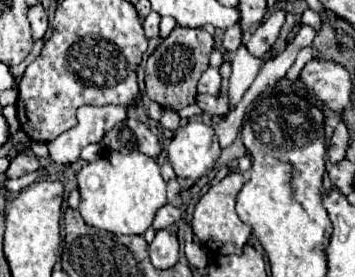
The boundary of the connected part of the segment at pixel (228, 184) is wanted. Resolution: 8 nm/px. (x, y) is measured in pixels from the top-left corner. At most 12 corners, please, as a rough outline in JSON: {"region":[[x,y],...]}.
{"region":[[241,173],[195,205],[193,233],[217,255],[239,255],[251,235],[235,213]]}

